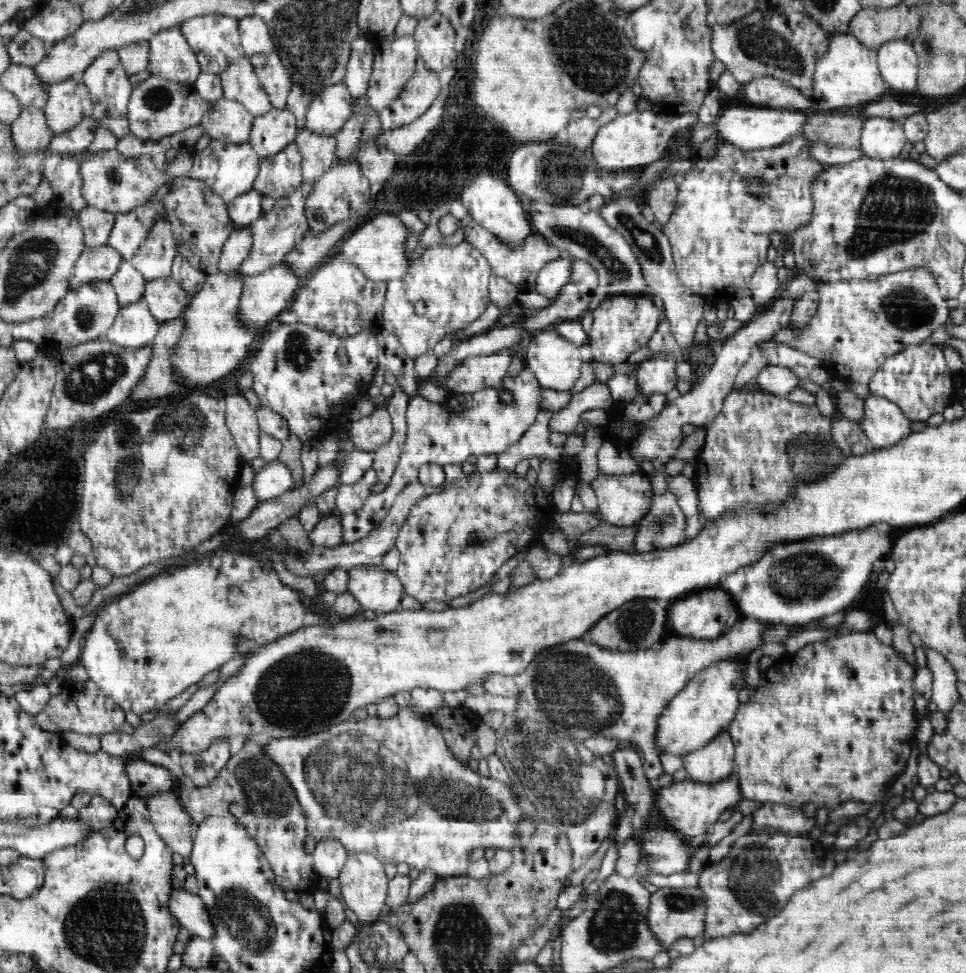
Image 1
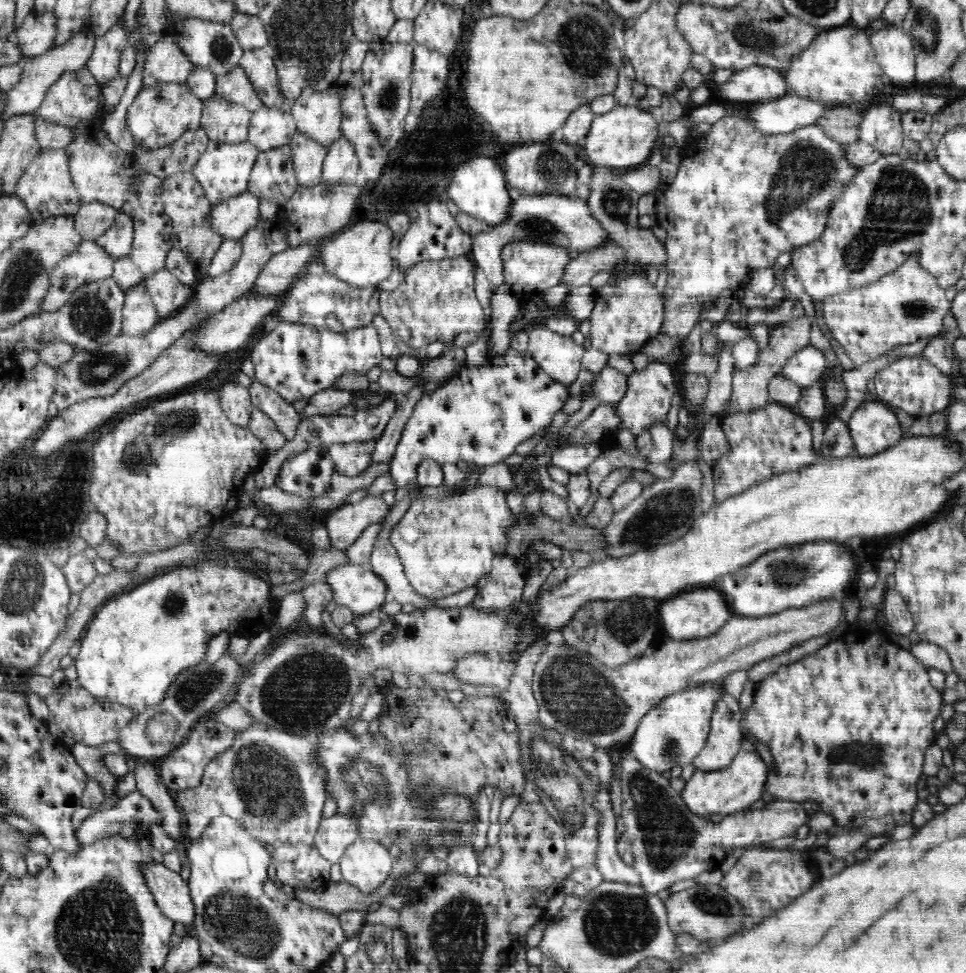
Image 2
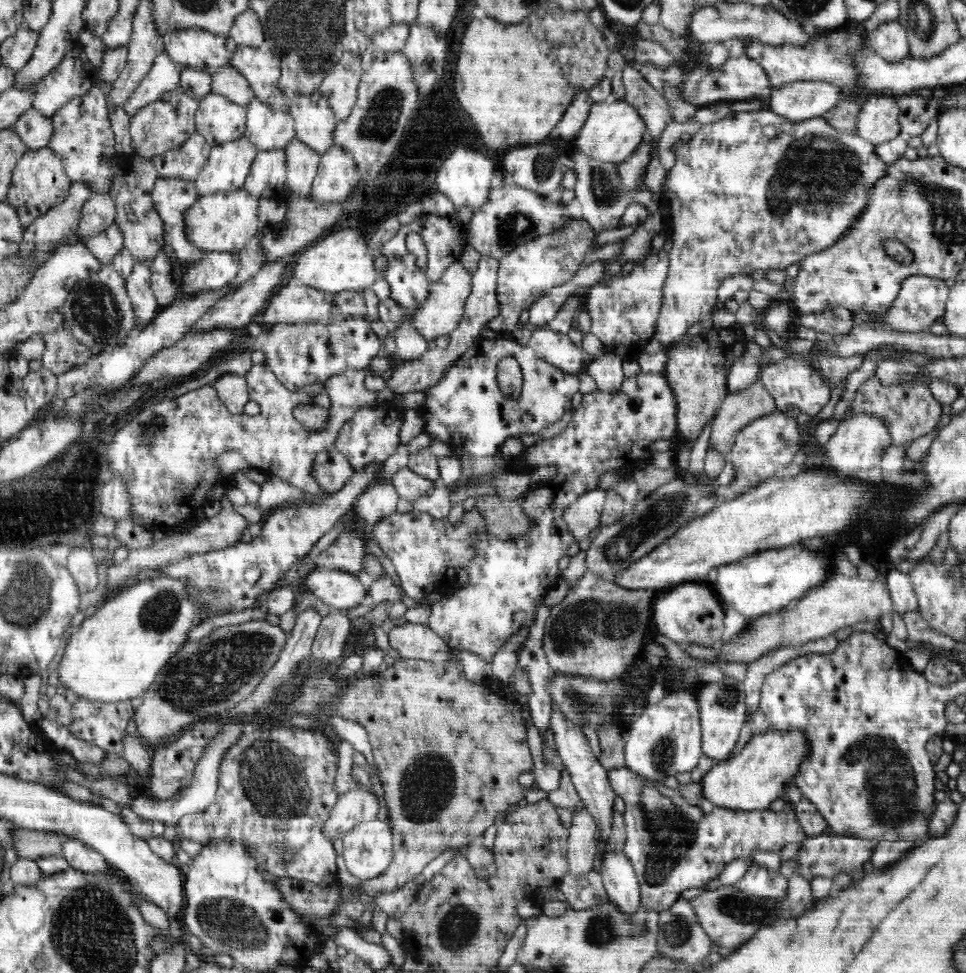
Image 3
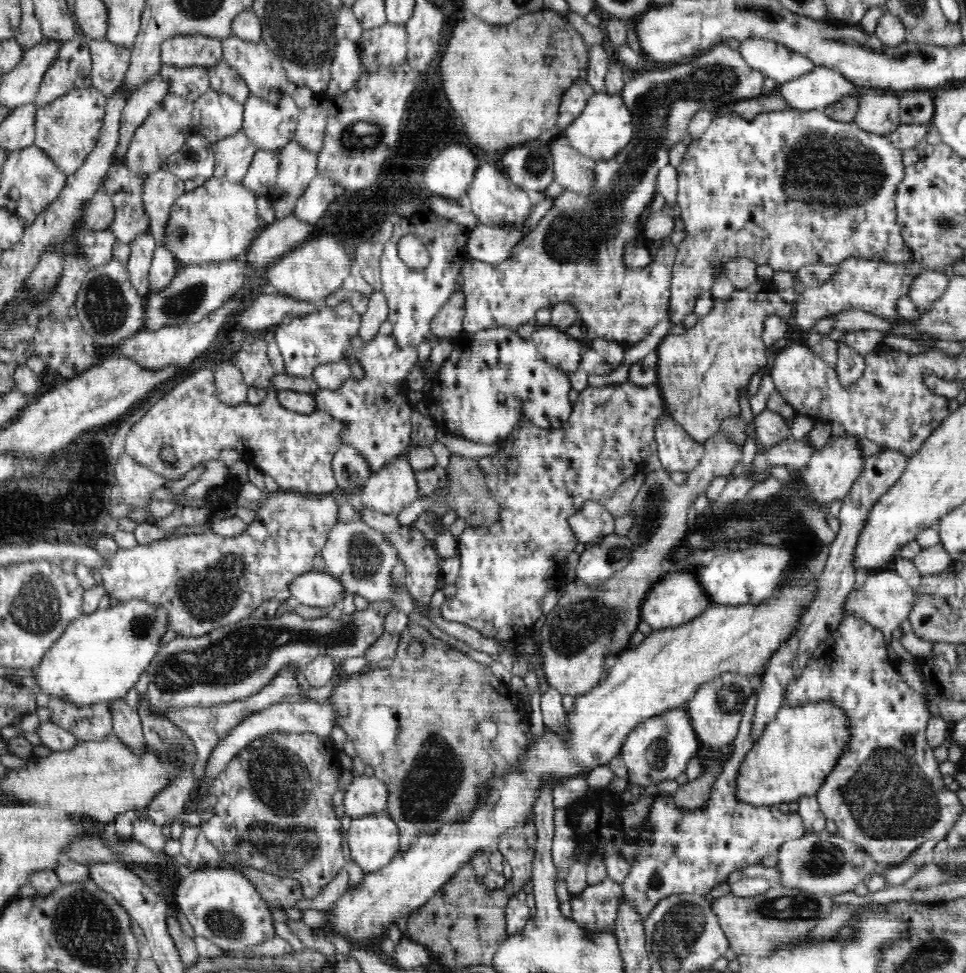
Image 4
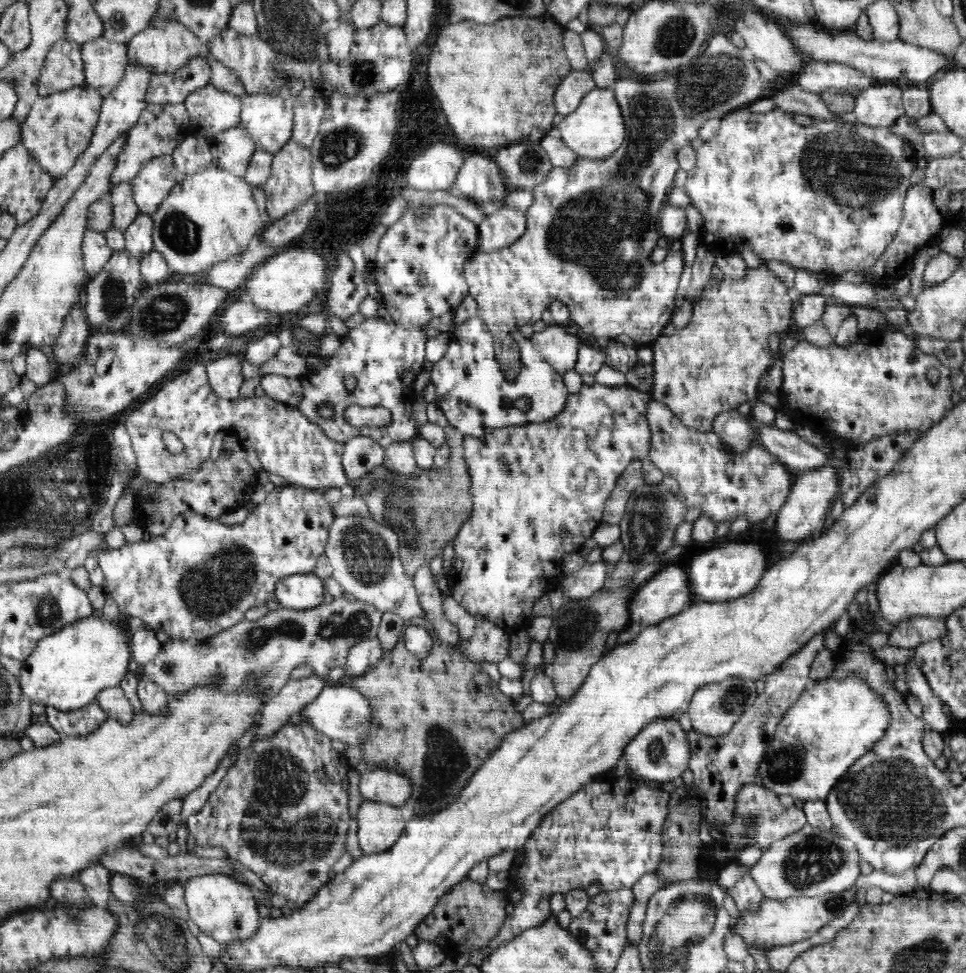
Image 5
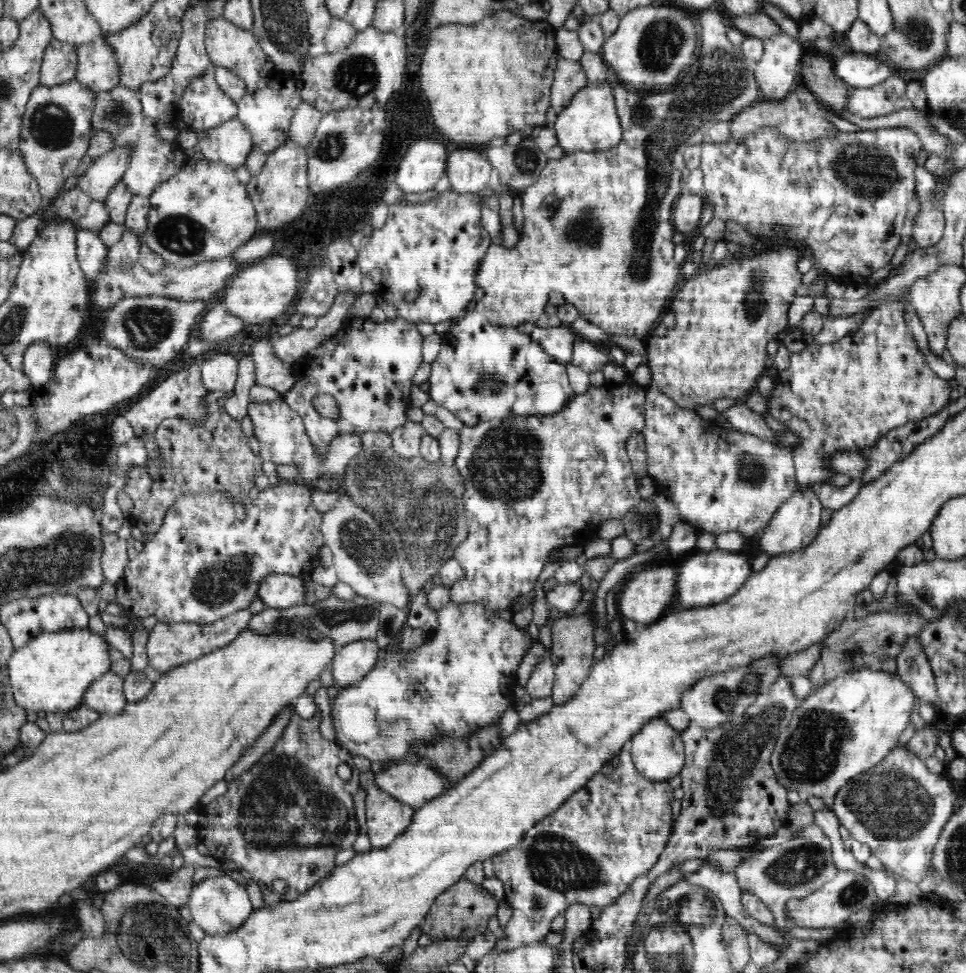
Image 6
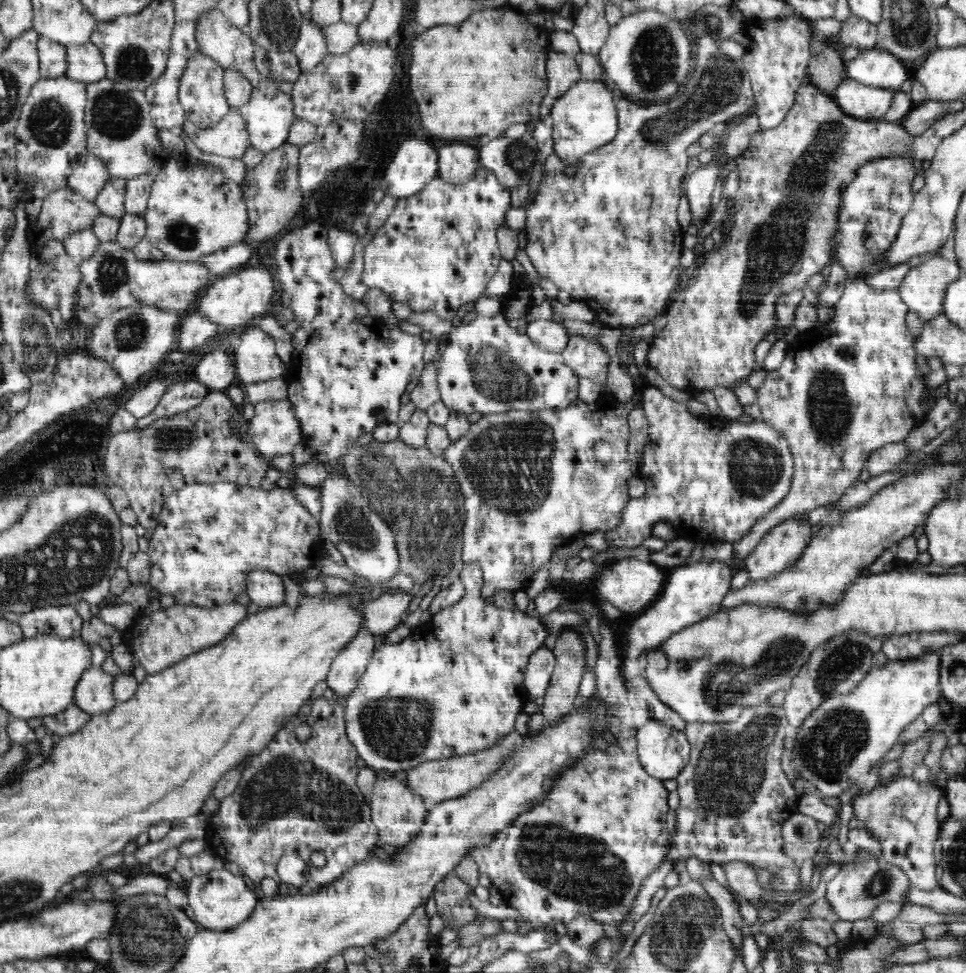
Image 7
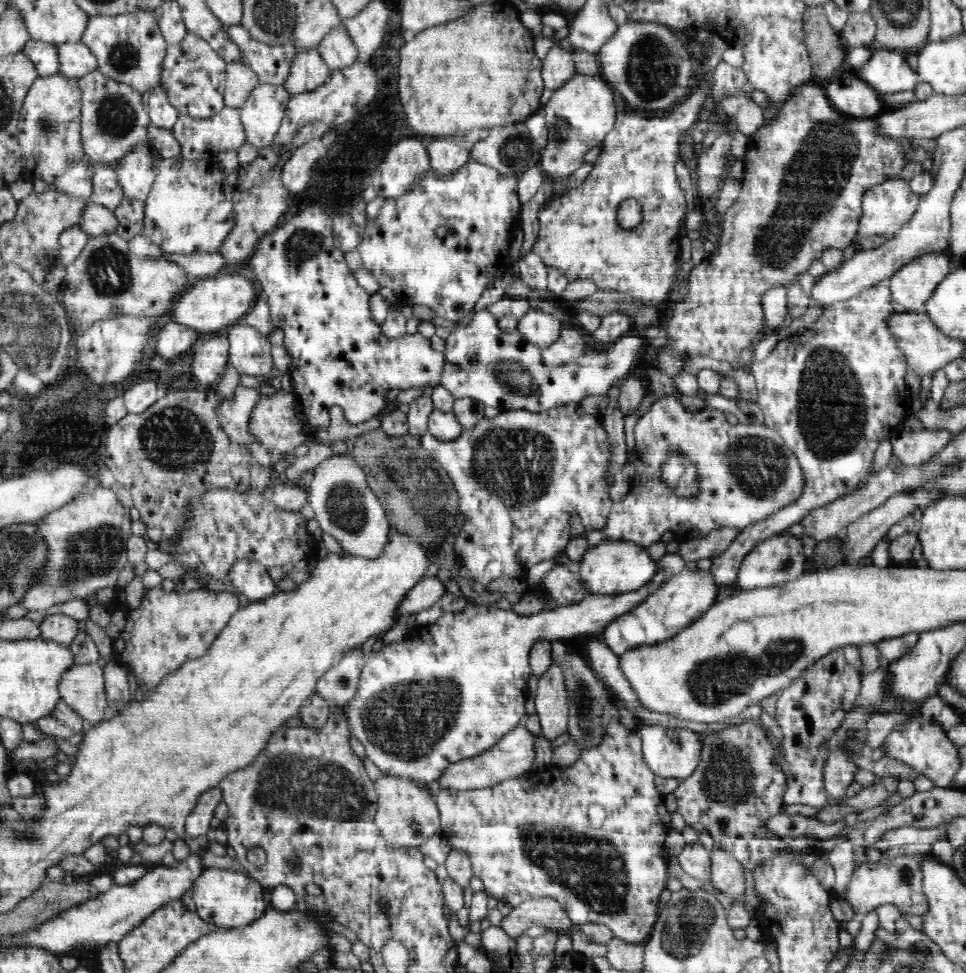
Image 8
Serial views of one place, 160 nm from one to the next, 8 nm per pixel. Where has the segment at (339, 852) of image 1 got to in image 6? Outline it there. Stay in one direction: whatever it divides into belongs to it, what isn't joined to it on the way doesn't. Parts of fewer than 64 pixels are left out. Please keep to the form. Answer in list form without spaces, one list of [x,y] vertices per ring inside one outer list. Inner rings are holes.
[[[422,762],[386,766],[375,774],[374,785],[414,809],[444,794],[452,786],[443,772]]]

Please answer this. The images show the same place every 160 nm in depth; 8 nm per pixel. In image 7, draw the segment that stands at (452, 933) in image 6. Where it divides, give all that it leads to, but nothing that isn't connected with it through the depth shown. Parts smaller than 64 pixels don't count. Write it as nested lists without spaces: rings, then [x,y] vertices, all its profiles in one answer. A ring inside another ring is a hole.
[[[455,870],[436,884],[433,892],[436,910],[448,928],[460,928],[476,921],[478,912],[468,899],[472,891],[472,887],[456,876]]]

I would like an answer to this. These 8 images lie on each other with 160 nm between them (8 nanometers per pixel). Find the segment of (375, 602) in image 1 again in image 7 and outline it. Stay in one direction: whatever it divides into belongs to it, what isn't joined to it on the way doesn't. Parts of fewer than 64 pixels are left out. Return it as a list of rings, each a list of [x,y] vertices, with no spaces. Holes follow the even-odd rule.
[[[264,570],[248,572],[245,581],[245,591],[251,602],[258,607],[276,607],[285,604],[286,591],[281,575]]]

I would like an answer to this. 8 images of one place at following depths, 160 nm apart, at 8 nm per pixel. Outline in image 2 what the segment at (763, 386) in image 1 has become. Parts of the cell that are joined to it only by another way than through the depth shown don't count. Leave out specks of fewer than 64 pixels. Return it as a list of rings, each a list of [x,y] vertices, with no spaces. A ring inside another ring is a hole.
[[[808,344],[802,350],[798,350],[794,356],[786,361],[781,368],[781,373],[788,380],[794,380],[796,384],[803,387],[809,387],[815,383],[826,368],[827,358],[825,354],[815,346]]]

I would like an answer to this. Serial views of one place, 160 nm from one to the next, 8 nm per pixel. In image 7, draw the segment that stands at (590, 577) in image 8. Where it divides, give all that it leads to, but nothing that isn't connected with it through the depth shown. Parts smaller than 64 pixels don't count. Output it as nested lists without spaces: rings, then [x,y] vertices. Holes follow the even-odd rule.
[[[628,558],[628,560],[620,560],[602,570],[598,578],[598,590],[602,592],[601,599],[623,611],[626,616],[632,617],[644,612],[660,597],[665,581],[666,577],[659,565],[654,566],[654,563],[650,561],[642,562],[636,558]]]

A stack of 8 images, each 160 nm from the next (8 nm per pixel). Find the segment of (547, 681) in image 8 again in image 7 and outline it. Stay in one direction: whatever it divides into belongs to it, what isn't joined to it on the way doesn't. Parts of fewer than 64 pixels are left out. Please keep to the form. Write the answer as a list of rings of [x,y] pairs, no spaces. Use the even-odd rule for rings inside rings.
[[[573,629],[561,630],[550,642],[550,647],[555,656],[555,667],[551,676],[550,684],[543,696],[544,706],[540,709],[544,720],[554,724],[563,719],[574,708],[574,700],[578,696],[578,686],[582,675],[586,671],[586,653],[584,653],[584,641]]]

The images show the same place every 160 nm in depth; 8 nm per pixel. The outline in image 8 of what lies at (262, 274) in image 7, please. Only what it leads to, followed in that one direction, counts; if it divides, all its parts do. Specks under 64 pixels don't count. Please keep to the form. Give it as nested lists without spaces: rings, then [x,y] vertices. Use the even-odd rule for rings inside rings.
[[[238,274],[232,276],[216,276],[216,278],[200,278],[196,284],[191,282],[192,290],[186,290],[186,294],[174,302],[174,312],[171,318],[180,326],[190,327],[199,333],[211,333],[220,330],[223,326],[236,325],[250,312],[252,304],[259,297],[256,283],[250,278]]]

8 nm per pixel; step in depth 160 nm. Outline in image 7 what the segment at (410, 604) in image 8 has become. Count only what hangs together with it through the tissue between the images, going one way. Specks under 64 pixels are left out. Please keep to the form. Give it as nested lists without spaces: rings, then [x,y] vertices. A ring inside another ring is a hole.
[[[401,591],[398,594],[385,593],[376,600],[364,602],[362,632],[370,632],[375,637],[394,630],[402,623],[415,597]]]

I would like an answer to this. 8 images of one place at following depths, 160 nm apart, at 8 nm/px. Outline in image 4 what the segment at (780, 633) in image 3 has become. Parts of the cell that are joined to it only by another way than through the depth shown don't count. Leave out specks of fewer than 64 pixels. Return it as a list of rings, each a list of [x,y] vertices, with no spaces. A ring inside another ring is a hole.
[[[894,570],[871,573],[860,588],[854,587],[850,591],[844,613],[846,613],[845,616],[858,616],[866,620],[874,628],[880,629],[888,641],[891,639],[892,630],[909,618],[916,600],[920,600],[920,591],[922,591],[922,585],[907,584],[907,581]]]

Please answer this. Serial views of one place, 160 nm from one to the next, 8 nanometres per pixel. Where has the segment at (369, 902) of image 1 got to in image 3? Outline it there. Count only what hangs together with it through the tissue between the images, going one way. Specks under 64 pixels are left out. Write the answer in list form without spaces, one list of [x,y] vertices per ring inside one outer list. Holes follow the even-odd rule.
[[[375,818],[356,824],[343,837],[343,857],[348,872],[360,880],[375,879],[393,859],[390,824]]]

